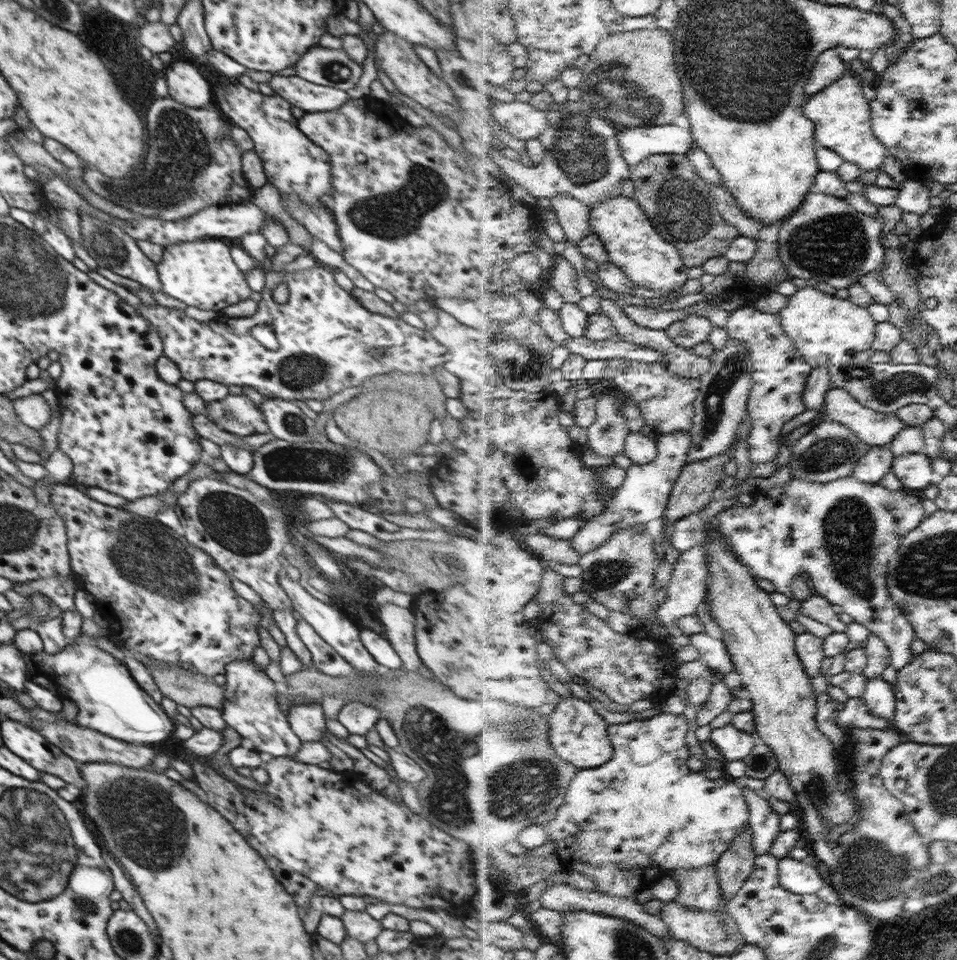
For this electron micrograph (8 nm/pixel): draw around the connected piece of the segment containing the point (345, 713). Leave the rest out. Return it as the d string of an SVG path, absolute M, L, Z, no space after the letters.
M352 701L345 703L340 709L337 719L350 734L364 736L374 728L380 719L380 712L372 705Z

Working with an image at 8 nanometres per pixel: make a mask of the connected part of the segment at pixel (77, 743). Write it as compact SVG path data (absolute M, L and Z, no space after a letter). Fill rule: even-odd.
M40 707L29 709L29 714L31 714L31 718L33 718L35 731L45 736L49 742L54 743L58 748L61 748L62 752L65 752L77 763L107 762L127 767L132 766L132 768L142 768L142 766L149 768L152 764L152 760L154 760L154 756L156 756L154 750L148 745L116 740L112 736L106 736L106 734L102 734L101 732L75 725L75 722L68 723L68 721L63 720L60 716L56 716L53 712Z

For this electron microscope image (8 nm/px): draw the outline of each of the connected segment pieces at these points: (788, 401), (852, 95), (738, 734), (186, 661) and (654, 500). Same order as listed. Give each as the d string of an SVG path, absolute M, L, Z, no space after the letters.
M754 305L742 306L729 315L727 329L731 338L739 338L745 342L751 350L754 359L754 388L749 400L749 412L753 422L753 430L748 439L751 446L751 457L753 462L770 462L776 459L776 454L780 452L778 438L780 438L784 426L794 420L798 414L804 414L809 408L805 403L805 392L809 386L810 375L813 374L815 366L802 354L797 347L797 341L789 335L783 323L783 316L780 313L762 312Z
M852 71L826 91L810 96L806 114L817 124L817 142L842 155L846 161L858 165L863 173L884 168L889 148L873 129L873 106L864 94L863 81Z
M733 722L713 729L711 742L724 755L725 762L746 760L757 745L756 736L739 729Z
M61 482L47 488L54 511L66 525L67 549L76 582L80 588L92 594L96 611L108 621L109 637L129 656L142 664L154 659L210 678L225 674L231 662L252 659L254 650L261 646L256 632L261 614L251 602L234 592L226 572L214 566L207 552L156 519L100 504L77 487Z
M682 429L678 432L663 433L658 439L658 458L648 464L635 463L632 468L629 468L626 482L617 490L610 507L602 515L598 515L584 524L584 528L578 532L578 536L574 539L574 545L578 552L582 553L582 556L606 545L616 531L634 529L640 524L646 527L648 522L662 518L668 512L674 487L682 476L693 450L693 434L689 430Z

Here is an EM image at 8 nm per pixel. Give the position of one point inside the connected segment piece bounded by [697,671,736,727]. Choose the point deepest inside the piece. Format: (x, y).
(722, 697)

